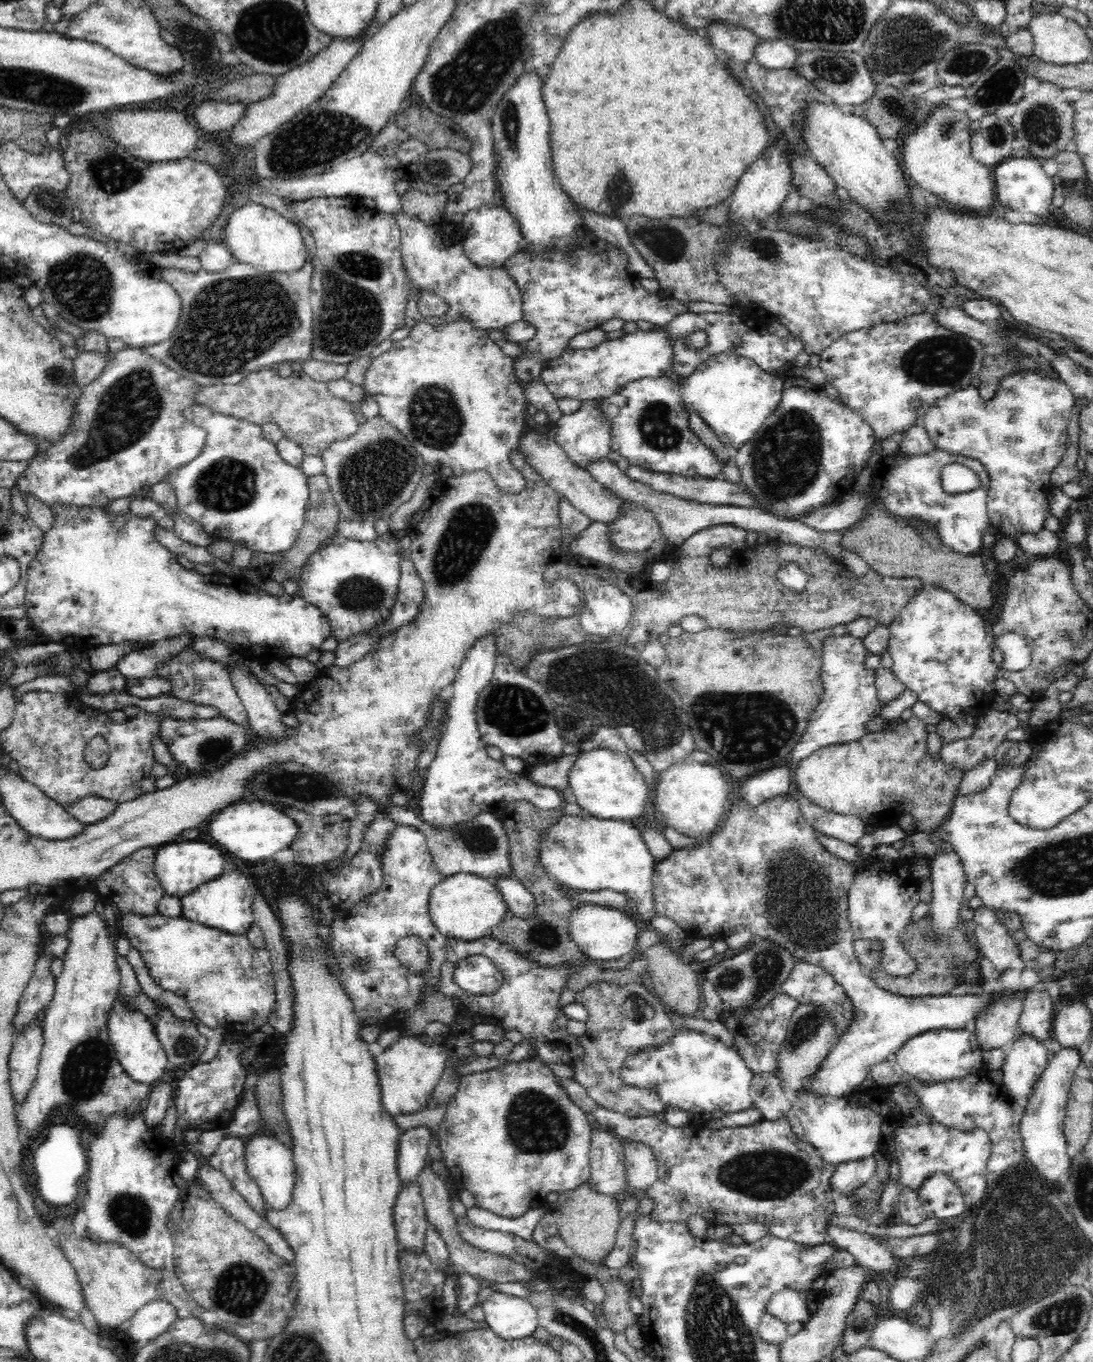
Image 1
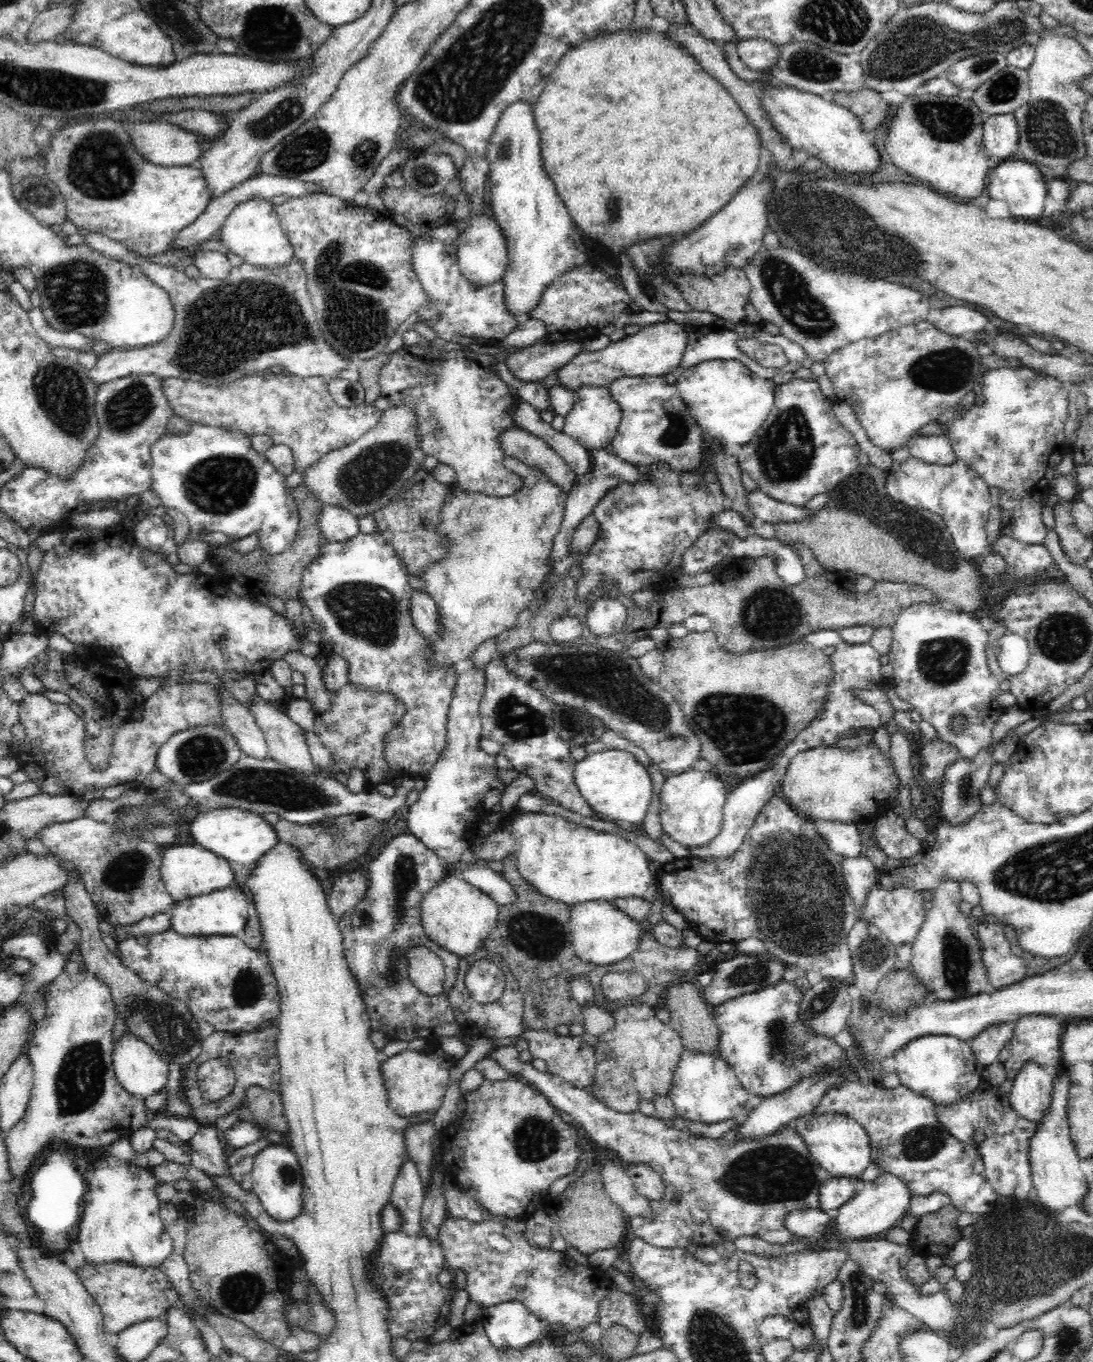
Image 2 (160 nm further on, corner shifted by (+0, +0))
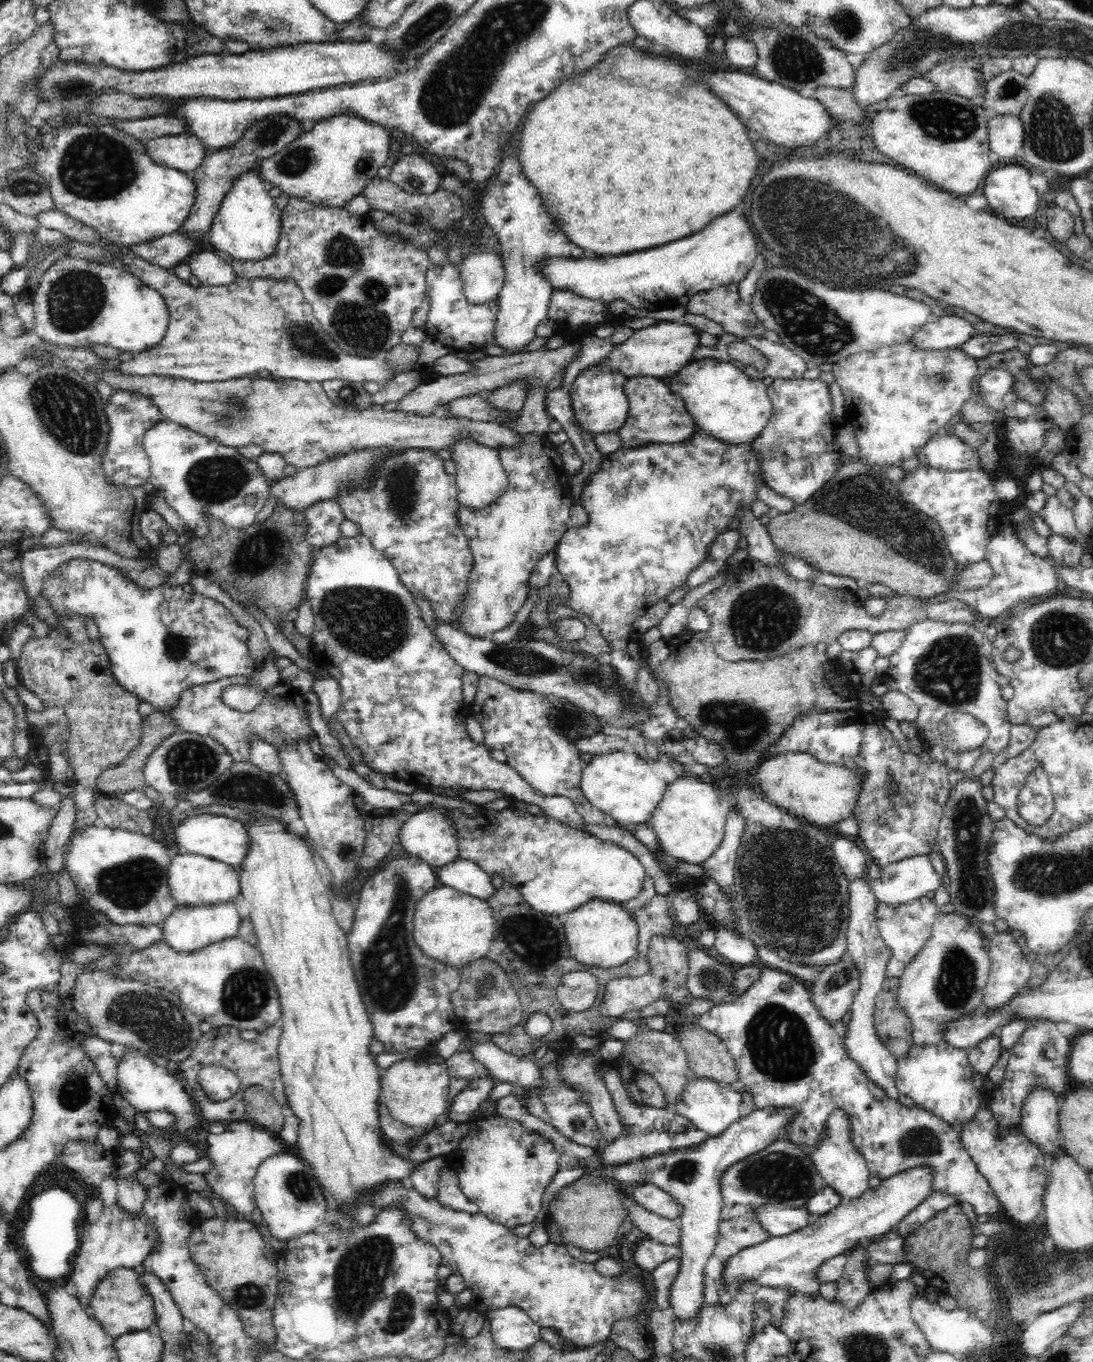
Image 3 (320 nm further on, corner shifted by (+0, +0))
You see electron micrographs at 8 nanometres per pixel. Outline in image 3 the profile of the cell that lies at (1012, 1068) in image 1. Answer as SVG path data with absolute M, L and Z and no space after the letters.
M1041 1086L1028 1094L1022 1106L1020 1129L1043 1151L1045 1158L1054 1150L1062 1150L1062 1139L1058 1137L1060 1109L1056 1095Z

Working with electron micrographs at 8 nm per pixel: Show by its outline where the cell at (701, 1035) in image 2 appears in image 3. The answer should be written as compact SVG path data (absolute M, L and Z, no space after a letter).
M688 1020L678 1028L680 1044L686 1051L691 1074L699 1078L712 1078L716 1082L728 1082L741 1093L744 1091L737 1076L736 1063L728 1047L716 1035L704 1028L692 1026Z

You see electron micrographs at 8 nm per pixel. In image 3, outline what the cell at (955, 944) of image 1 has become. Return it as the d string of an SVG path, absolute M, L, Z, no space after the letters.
M886 978L875 1002L875 1029L878 1039L898 1059L908 1054L913 1045L912 1023L897 1006L899 978Z

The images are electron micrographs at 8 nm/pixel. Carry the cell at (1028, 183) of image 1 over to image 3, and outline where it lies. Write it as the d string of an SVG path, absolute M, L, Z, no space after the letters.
M996 165L984 180L983 195L990 211L1008 218L1026 218L1035 213L1038 194L1030 185L1030 171L1023 165Z

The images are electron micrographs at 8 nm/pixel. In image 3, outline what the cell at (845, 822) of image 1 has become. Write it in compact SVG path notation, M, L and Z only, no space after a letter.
M838 835L836 838L834 836L832 850L834 850L834 856L836 856L840 868L849 881L867 875L870 859L856 838L848 838L848 836L842 835Z

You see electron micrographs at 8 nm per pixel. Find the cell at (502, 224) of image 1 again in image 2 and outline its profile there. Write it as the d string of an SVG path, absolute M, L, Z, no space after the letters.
M476 215L472 216L471 223L459 236L456 256L460 268L460 273L472 285L495 284L503 279L508 264L507 241L504 238L500 225L493 216Z

